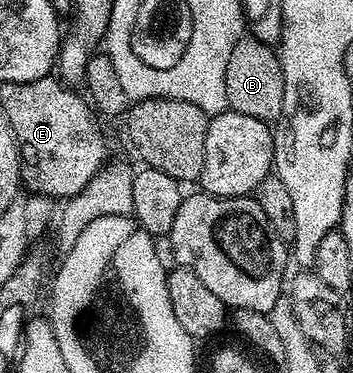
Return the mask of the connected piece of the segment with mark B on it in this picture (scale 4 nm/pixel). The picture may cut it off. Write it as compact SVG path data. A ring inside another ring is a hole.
M242 36L227 60L227 100L229 109L255 116L255 120L276 123L283 108L283 68L278 51L270 43Z

